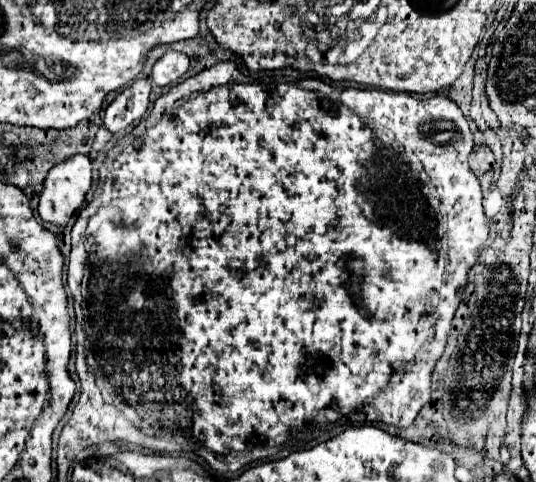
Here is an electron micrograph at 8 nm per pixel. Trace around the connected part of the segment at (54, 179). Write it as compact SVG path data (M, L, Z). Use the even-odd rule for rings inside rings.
M76 154L64 162L56 164L48 172L48 176L44 180L44 190L40 194L40 204L38 204L38 214L44 222L52 222L58 226L68 224L72 214L82 208L86 194L92 186L92 172L90 170L92 170L92 158L84 156L84 154Z

